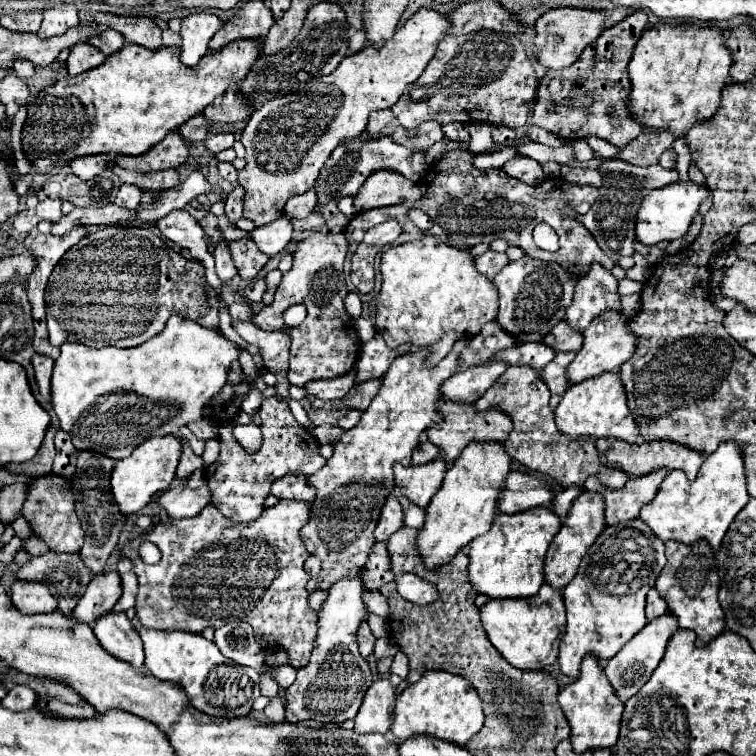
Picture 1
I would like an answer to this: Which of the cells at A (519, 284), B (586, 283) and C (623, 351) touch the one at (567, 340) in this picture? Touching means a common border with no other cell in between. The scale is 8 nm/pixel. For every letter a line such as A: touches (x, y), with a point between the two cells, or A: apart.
A: touches (552, 327)
B: touches (572, 327)
C: touches (581, 344)

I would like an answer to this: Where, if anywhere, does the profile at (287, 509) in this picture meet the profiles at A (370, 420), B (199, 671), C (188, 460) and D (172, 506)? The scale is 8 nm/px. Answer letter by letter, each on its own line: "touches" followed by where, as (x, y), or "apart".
A: touches (299, 532)
B: touches (171, 629)
C: apart
D: touches (188, 517)

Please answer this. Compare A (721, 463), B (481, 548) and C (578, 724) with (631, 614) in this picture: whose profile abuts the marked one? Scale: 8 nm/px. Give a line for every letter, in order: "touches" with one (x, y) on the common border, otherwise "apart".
A: touches (658, 538)
B: apart
C: touches (583, 660)

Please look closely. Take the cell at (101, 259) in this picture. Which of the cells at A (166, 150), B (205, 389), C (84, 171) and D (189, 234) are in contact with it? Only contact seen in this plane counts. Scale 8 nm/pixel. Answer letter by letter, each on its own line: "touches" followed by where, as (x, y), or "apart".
A: apart
B: touches (145, 340)
C: apart
D: touches (205, 276)

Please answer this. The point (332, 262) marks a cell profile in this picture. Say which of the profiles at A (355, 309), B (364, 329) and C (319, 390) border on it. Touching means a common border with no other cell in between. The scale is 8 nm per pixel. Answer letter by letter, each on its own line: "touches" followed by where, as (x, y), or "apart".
A: touches (346, 309)
B: touches (357, 332)
C: touches (329, 379)

